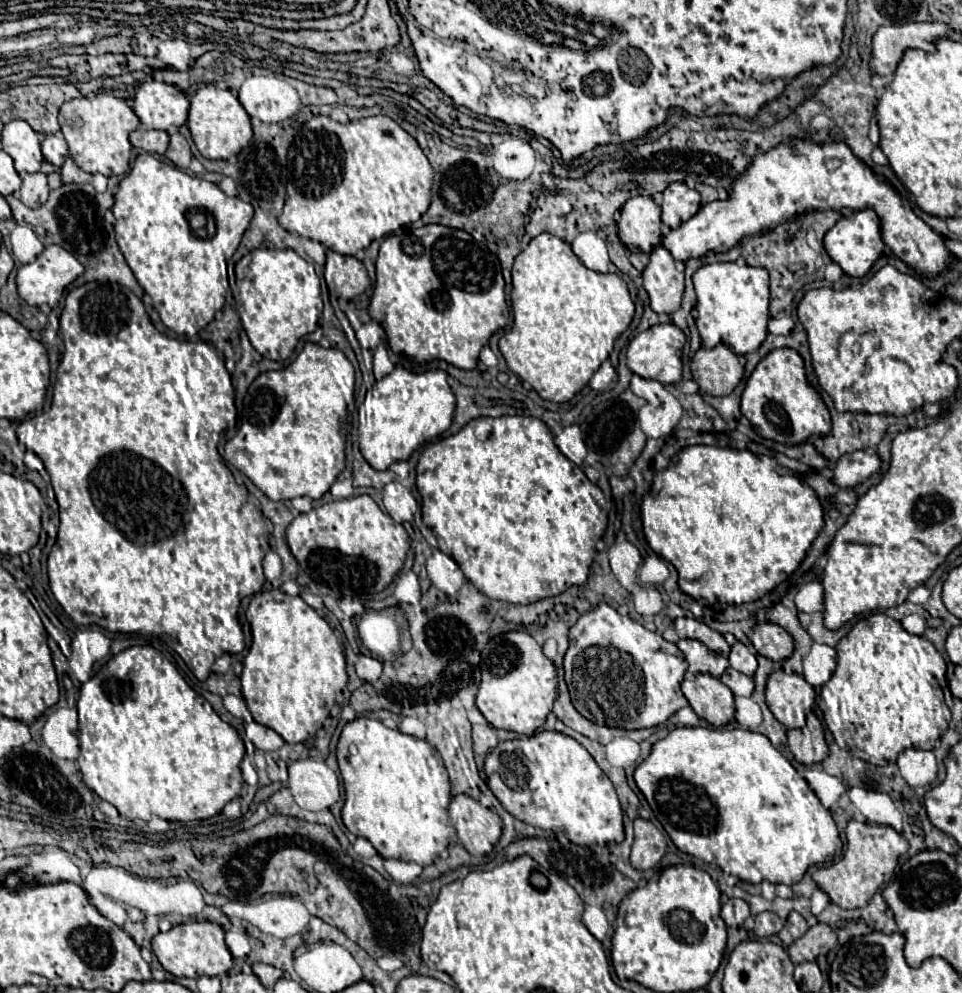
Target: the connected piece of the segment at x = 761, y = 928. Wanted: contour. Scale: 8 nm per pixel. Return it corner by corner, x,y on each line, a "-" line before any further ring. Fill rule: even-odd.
763,911
763,913
755,915
755,927
753,927
753,933
755,933
757,937
761,937
761,939
779,933
781,927
783,927
783,919
779,919
779,915
775,915
775,913

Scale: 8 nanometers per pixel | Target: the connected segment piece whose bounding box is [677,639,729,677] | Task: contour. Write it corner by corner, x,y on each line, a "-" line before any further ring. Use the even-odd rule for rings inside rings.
681,639
677,641
677,647
683,651
689,673
709,673
713,677
719,677
727,669
727,657
721,657
713,651
709,651
701,641
695,639

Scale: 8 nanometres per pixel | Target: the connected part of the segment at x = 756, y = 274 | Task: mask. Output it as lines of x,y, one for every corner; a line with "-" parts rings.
711,263
693,273
697,293
697,329
705,349
723,343
733,353
757,351
767,337
769,321
769,273
761,267
737,263

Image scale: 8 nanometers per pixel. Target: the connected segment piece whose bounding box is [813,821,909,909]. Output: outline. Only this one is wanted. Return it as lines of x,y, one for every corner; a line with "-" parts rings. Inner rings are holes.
849,821
845,835
847,835
847,851
843,861
817,869
813,873
813,881
821,891
829,895
831,903
839,905
841,909
857,909
865,907
873,897
873,893
891,879
897,861
901,855
907,853
909,843
893,827
859,821

